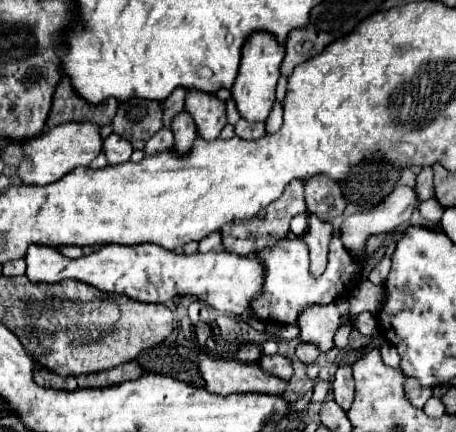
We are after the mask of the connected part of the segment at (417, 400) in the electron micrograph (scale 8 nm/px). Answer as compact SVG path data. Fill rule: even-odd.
M404 375L406 377L406 397L408 397L408 401L414 405L414 407L418 407L418 409L422 409L424 407L424 403L433 396L433 390L430 387L423 387L416 381L416 379L410 379L408 375Z

